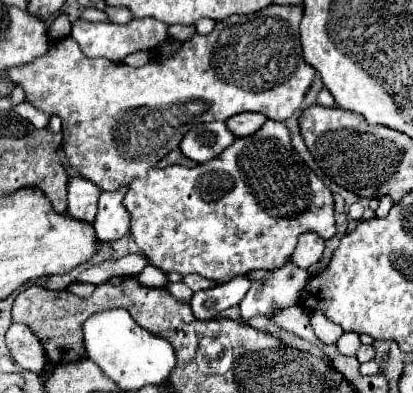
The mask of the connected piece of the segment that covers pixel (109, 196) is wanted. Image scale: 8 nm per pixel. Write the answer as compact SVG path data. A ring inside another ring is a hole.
M123 185L117 191L103 191L99 199L99 211L95 217L95 233L99 241L115 241L129 231L131 213L123 205L123 197L127 195L129 185Z

